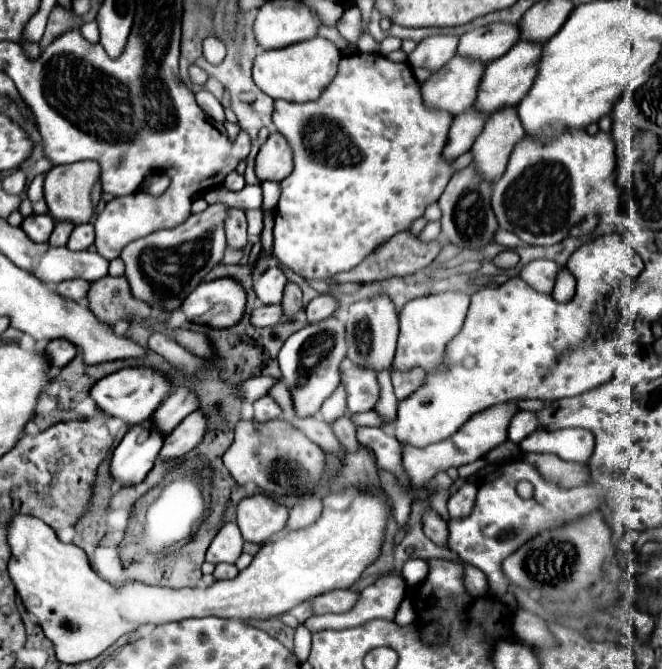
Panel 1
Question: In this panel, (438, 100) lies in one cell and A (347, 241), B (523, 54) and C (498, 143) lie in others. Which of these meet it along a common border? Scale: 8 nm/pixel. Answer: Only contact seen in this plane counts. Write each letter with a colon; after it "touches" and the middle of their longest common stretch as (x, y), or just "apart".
A: touches (430, 106)
B: touches (479, 84)
C: apart

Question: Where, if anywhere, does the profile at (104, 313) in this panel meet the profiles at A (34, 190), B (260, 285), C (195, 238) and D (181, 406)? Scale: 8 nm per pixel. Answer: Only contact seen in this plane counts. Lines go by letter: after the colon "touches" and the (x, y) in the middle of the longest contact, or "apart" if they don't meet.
A: apart
B: apart
C: touches (134, 296)
D: apart

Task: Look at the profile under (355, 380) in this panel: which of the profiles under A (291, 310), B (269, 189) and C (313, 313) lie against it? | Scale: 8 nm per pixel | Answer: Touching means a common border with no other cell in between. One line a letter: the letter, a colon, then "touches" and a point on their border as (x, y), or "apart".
A: apart
B: apart
C: apart

